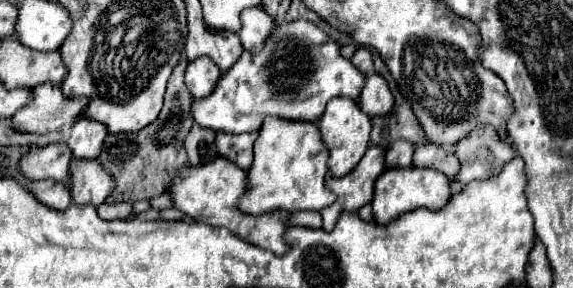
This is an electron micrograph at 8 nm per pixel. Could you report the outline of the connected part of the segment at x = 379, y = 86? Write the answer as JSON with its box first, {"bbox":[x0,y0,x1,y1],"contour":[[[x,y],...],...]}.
{"bbox":[359,73,393,117],"contour":[[[369,73],[365,77],[365,87],[359,97],[359,107],[371,117],[387,115],[393,109],[393,95],[387,87],[387,81],[381,75]]]}

